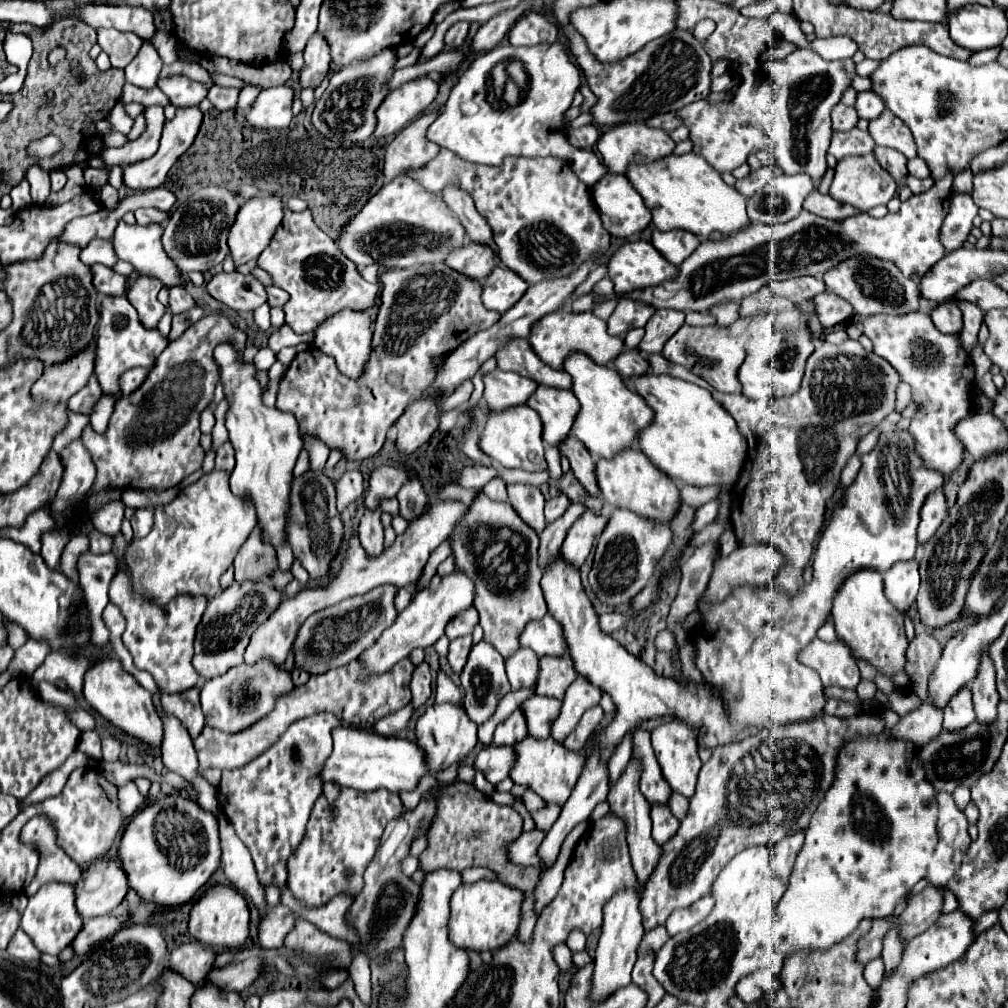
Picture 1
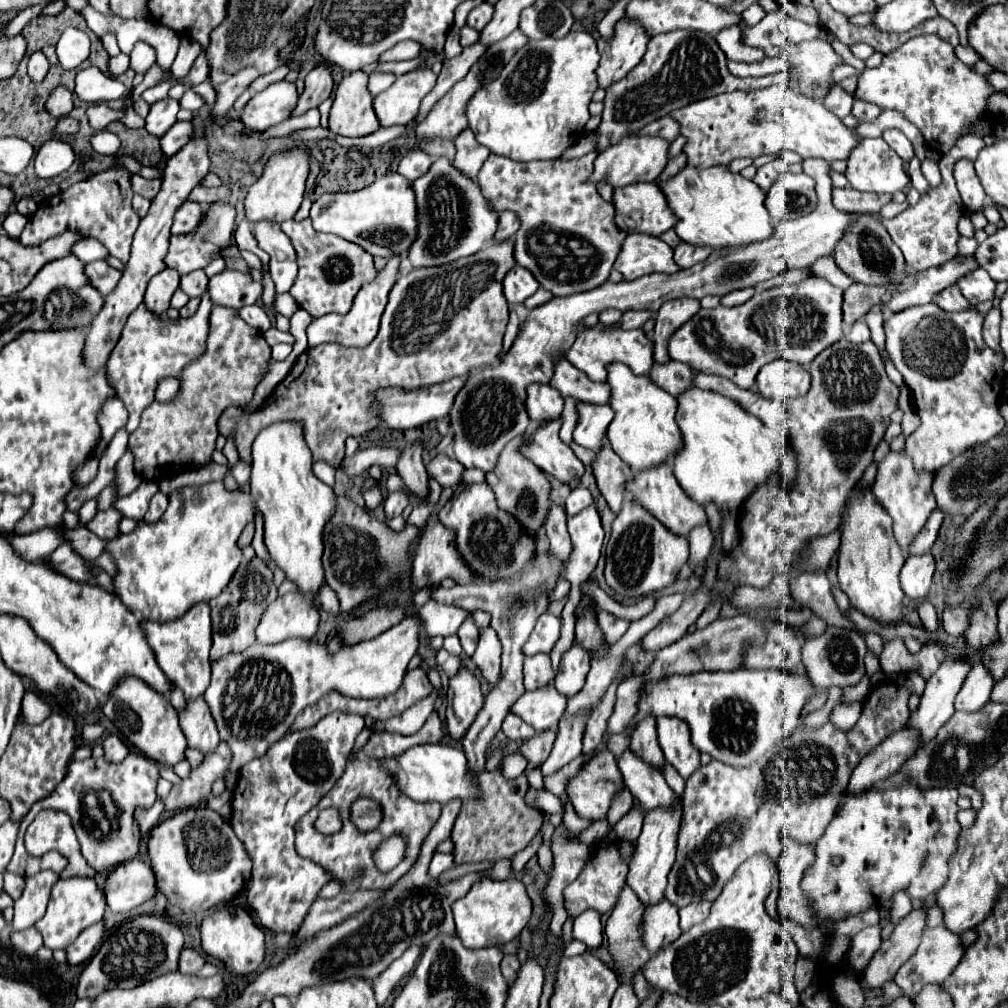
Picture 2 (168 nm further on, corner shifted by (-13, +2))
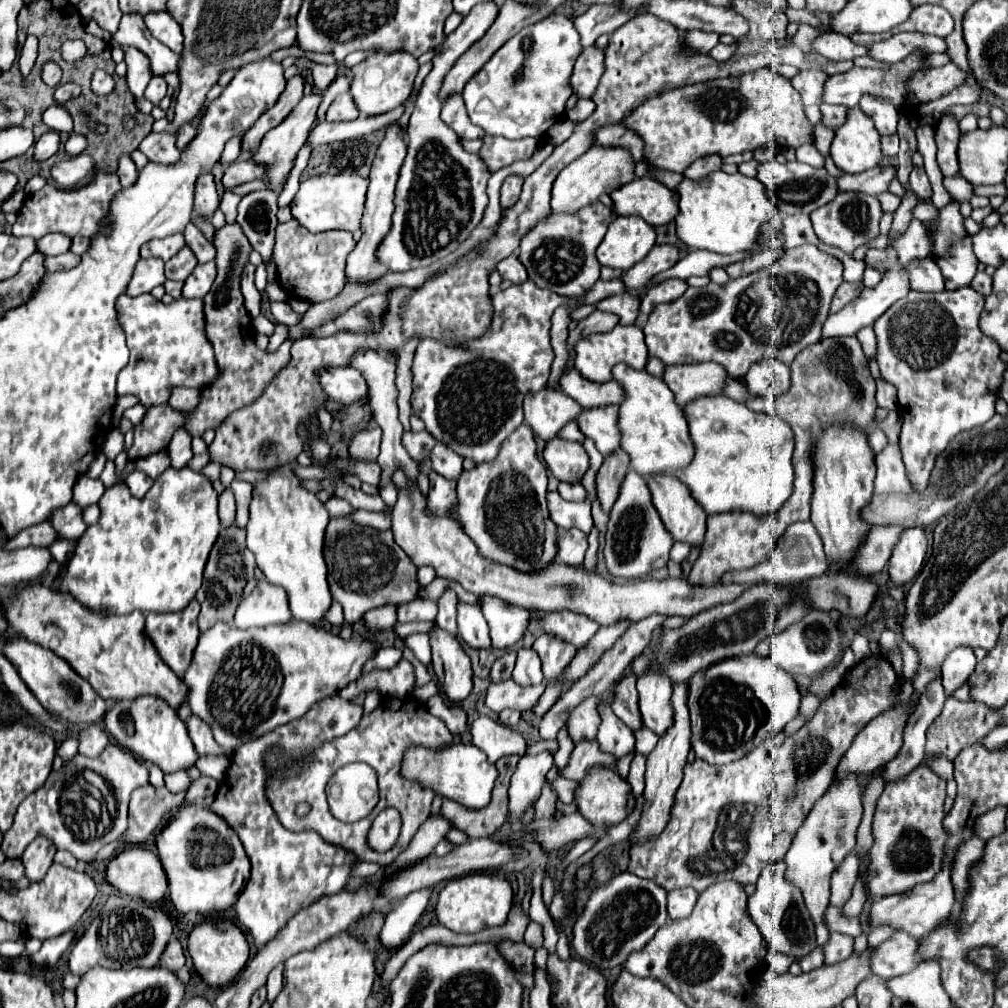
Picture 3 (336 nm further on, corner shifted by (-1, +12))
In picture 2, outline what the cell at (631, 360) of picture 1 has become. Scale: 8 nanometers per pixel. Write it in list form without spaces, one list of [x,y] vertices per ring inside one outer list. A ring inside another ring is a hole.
[[[669,362],[669,364],[655,364],[649,372],[651,380],[659,384],[663,390],[667,390],[671,396],[681,396],[685,390],[693,388],[693,374],[695,370],[681,362]]]

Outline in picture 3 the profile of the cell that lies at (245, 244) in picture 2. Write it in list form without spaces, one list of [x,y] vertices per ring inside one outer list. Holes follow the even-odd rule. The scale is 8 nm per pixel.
[[[227,190],[225,196],[223,196],[223,200],[221,200],[221,204],[219,204],[219,208],[223,210],[223,214],[225,214],[225,218],[227,218],[229,224],[233,224],[235,218],[237,218],[237,204],[239,204],[239,200],[241,200],[241,196],[231,194],[231,192]]]

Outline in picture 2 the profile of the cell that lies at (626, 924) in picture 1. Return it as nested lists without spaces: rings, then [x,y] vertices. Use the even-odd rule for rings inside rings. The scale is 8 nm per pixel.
[[[681,798],[671,806],[671,808],[653,808],[645,814],[643,820],[643,830],[635,842],[635,852],[629,862],[629,874],[627,874],[627,884],[635,890],[635,894],[641,898],[641,902],[647,904],[657,904],[663,898],[665,886],[667,886],[667,874],[675,862],[675,840],[679,834],[679,824],[681,824]]]

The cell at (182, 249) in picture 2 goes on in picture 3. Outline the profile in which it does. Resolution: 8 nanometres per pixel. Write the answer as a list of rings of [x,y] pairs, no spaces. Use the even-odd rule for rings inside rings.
[[[171,234],[171,236],[159,238],[159,240],[149,240],[147,244],[141,246],[141,258],[157,256],[157,258],[161,258],[161,260],[167,262],[167,260],[173,258],[183,246],[185,246],[183,234]]]

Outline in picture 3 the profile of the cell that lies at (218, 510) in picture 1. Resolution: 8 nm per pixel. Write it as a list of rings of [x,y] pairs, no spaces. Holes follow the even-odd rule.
[[[167,468],[141,500],[129,494],[127,484],[115,484],[107,488],[99,500],[101,518],[97,524],[87,528],[83,538],[79,538],[75,556],[65,566],[59,588],[71,592],[85,606],[111,614],[129,614],[133,610],[143,614],[165,614],[181,610],[195,598],[195,592],[201,588],[203,568],[221,532],[217,504],[219,494],[215,492],[213,482],[207,476],[193,472],[191,468]]]

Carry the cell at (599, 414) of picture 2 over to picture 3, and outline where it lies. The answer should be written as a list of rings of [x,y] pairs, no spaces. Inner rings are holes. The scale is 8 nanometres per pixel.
[[[599,406],[581,410],[577,416],[579,430],[591,438],[597,450],[607,456],[619,448],[619,430],[617,430],[617,406]]]

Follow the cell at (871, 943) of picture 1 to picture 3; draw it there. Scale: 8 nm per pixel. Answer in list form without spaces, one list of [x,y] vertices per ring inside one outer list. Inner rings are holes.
[[[833,932],[827,946],[823,948],[825,954],[825,964],[835,964],[841,962],[843,958],[847,958],[853,952],[853,938],[847,934],[839,934]]]

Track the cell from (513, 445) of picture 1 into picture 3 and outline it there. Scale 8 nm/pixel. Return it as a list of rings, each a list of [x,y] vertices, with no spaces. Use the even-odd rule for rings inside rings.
[[[559,436],[545,442],[541,458],[551,470],[551,474],[565,482],[581,482],[589,466],[589,458],[583,446],[577,442],[563,440]]]

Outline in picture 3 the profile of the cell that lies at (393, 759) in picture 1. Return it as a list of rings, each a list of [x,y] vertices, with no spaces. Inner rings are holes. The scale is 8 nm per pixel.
[[[449,744],[443,748],[425,748],[425,746],[409,746],[403,754],[401,776],[421,786],[433,790],[435,794],[455,800],[467,808],[483,808],[487,806],[493,790],[493,782],[497,778],[495,764],[487,760],[487,756],[473,744]]]

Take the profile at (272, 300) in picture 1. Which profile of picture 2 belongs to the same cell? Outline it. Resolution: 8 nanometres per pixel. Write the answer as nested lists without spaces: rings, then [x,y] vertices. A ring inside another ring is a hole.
[[[261,220],[253,224],[253,234],[261,250],[269,254],[269,274],[275,282],[275,292],[283,294],[295,282],[297,276],[297,262],[295,262],[295,248],[291,240],[283,234],[279,224],[271,220]]]

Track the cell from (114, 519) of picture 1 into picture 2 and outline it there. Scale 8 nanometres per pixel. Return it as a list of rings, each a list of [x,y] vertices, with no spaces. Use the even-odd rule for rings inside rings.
[[[109,508],[109,510],[97,512],[95,518],[87,522],[87,528],[95,532],[101,540],[111,540],[119,534],[119,520],[121,520],[121,514],[115,508]]]

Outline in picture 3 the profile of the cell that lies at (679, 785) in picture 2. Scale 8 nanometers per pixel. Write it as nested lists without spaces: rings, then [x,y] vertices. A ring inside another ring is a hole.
[[[643,728],[643,730],[635,732],[635,738],[637,738],[635,748],[637,748],[637,752],[639,752],[639,754],[643,754],[643,756],[649,756],[649,754],[651,754],[651,750],[655,748],[657,740],[659,740],[659,736],[655,736],[655,734],[653,734],[651,730],[647,730],[647,728]]]

